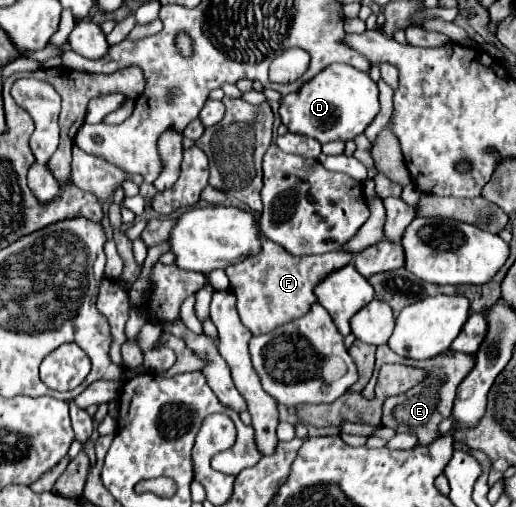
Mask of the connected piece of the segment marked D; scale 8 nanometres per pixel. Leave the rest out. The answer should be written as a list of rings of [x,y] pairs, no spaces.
[[[332,64],[306,82],[300,90],[280,100],[280,118],[290,132],[316,138],[320,144],[332,140],[354,140],[360,136],[380,112],[378,86],[366,72],[346,64]]]

